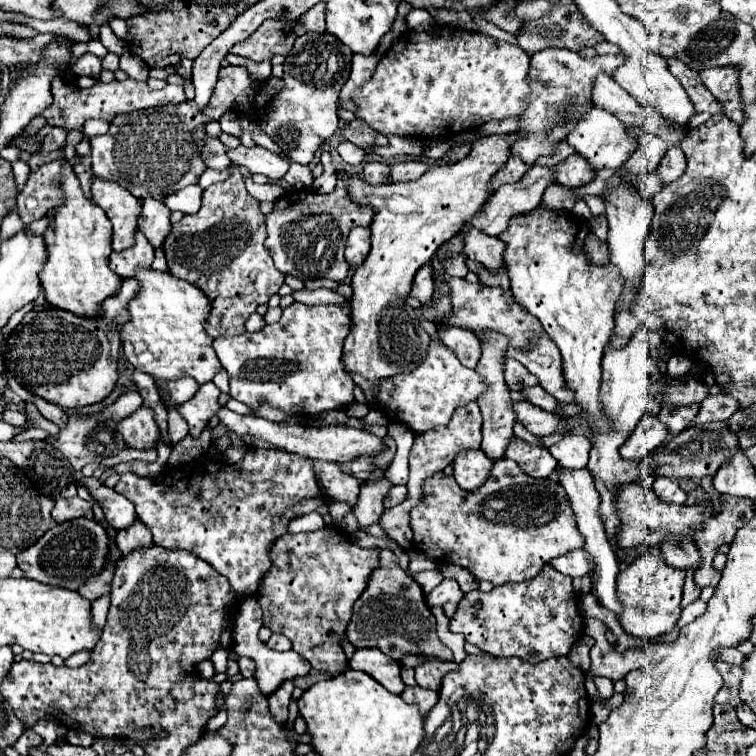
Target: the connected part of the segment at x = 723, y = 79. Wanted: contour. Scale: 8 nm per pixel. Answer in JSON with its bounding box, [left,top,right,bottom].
[701,68,743,124]

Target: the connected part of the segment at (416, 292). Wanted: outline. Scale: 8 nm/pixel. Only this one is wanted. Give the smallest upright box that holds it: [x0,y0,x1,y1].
[411,266,433,304]

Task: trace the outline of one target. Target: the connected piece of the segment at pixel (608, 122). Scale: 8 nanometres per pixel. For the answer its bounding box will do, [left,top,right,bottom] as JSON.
[567,108,635,170]

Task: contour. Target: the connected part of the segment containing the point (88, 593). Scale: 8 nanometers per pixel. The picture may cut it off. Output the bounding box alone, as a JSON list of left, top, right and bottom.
[79,560,113,600]

